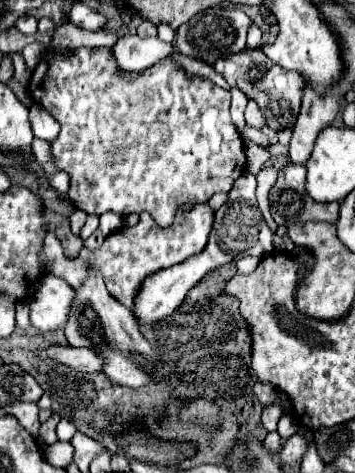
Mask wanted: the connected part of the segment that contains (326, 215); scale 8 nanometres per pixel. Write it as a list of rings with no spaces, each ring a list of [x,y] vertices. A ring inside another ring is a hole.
[[[285,166],[279,172],[275,186],[269,192],[271,216],[279,226],[295,226],[303,222],[331,222],[339,220],[339,202],[319,204],[305,192],[305,166]]]

